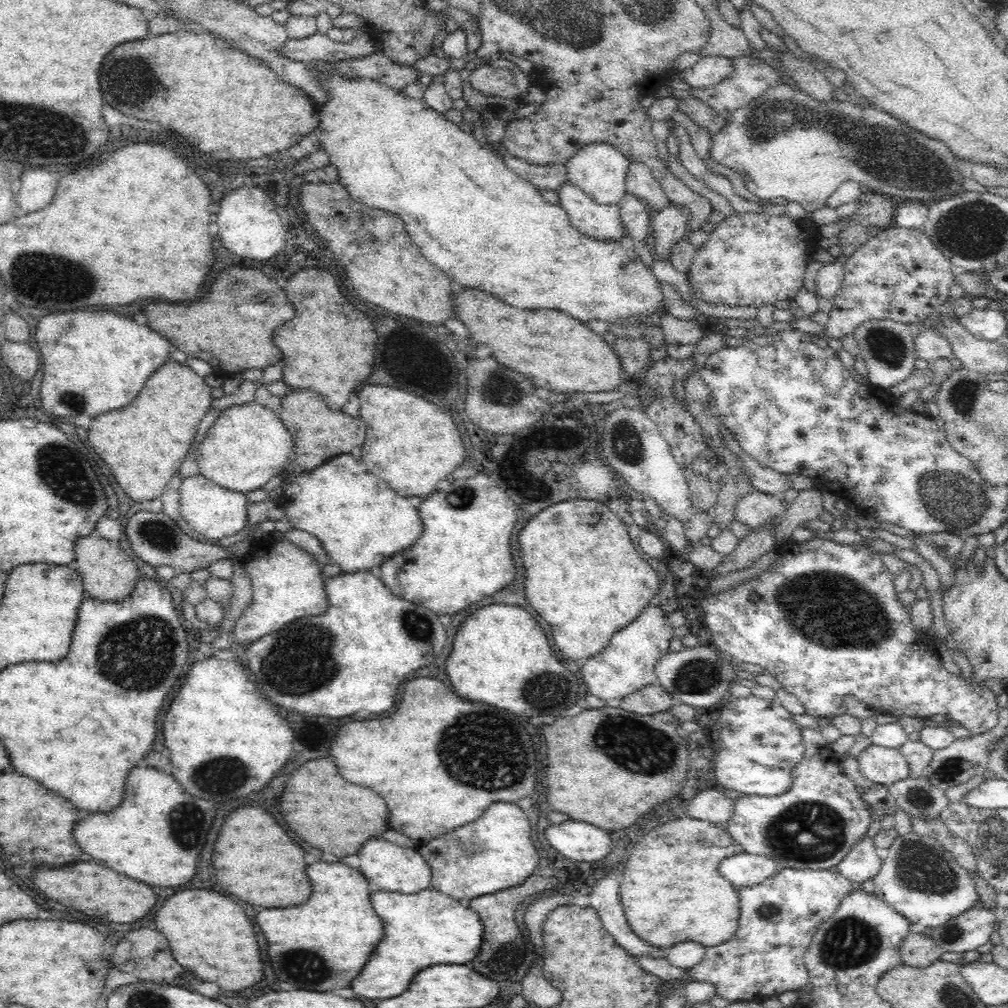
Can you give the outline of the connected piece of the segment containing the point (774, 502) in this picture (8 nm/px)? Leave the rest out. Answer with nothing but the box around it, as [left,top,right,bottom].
[734,490,786,530]

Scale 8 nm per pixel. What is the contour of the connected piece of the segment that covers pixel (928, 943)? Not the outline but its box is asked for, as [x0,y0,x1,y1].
[900,932,943,968]

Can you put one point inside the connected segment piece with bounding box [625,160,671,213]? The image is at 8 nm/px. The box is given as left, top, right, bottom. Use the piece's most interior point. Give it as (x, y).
(640, 181)

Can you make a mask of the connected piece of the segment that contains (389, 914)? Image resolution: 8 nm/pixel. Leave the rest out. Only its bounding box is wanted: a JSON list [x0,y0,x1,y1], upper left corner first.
[352,888,484,1000]

